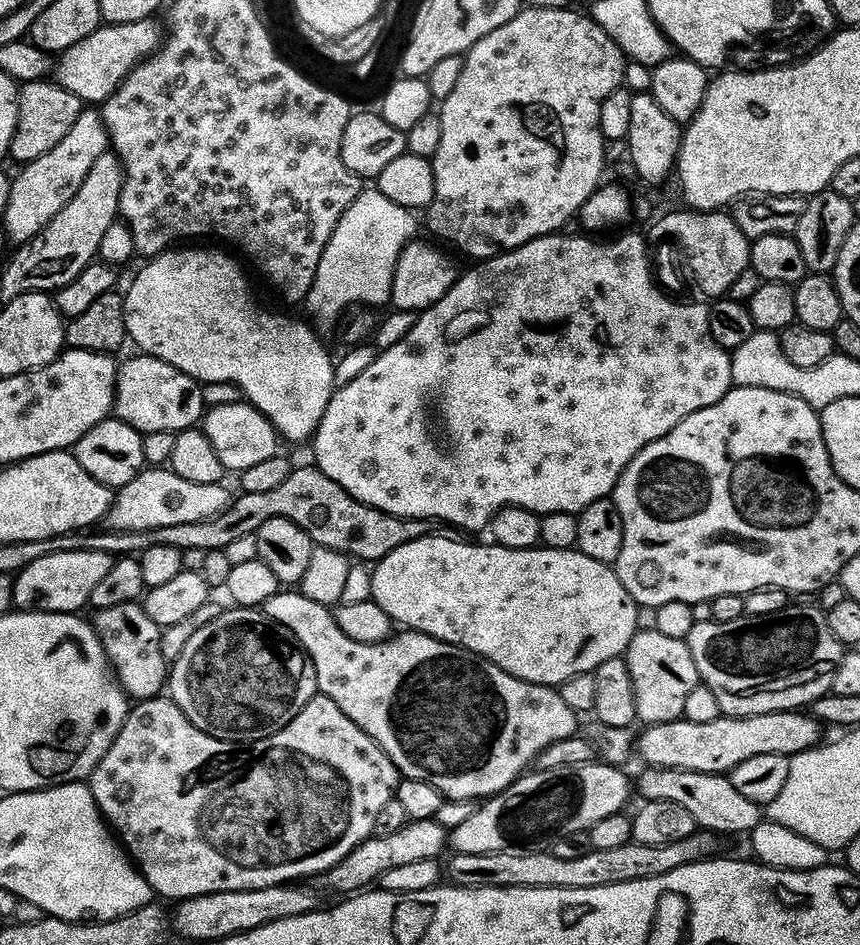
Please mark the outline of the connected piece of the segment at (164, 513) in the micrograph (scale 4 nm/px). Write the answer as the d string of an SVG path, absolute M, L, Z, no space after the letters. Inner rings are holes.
M148 466L130 482L115 489L108 508L106 524L113 532L141 532L158 526L178 526L182 522L198 522L228 507L230 495L223 483L195 484L178 478L167 466Z

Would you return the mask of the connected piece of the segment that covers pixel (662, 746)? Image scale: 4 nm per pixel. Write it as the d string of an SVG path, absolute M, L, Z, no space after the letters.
M789 710L786 712L771 712L770 714L754 714L753 716L726 716L720 715L718 718L714 718L714 722L690 722L683 718L679 720L668 720L665 724L649 724L643 729L645 732L639 733L638 739L635 741L634 748L645 761L645 765L654 768L681 768L682 770L698 770L699 772L719 772L721 774L731 773L734 766L738 766L738 762L746 762L746 758L754 758L757 754L782 754L786 757L794 757L799 752L804 752L808 748L815 748L821 743L822 737L820 737L820 731L822 731L822 725L815 716L809 714L804 710Z

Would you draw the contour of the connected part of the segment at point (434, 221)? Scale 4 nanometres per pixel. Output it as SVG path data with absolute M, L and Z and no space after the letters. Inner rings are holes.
M521 7L506 26L498 26L498 30L490 30L486 38L478 38L474 46L463 53L464 65L458 82L454 85L454 94L439 105L438 111L442 122L442 139L438 142L438 150L433 154L434 198L428 203L428 228L440 240L453 244L460 252L473 256L473 261L489 260L500 252L509 252L512 248L522 246L539 236L550 236L561 231L560 228L568 219L575 217L580 208L601 187L600 175L606 170L604 161L605 138L600 129L598 114L602 114L602 102L606 102L606 94L624 84L626 57L624 51L592 20L591 15L571 12L571 7L563 8L529 8Z

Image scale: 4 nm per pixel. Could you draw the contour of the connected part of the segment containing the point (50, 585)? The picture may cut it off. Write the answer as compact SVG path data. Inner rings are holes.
M66 550L65 552L51 552L26 566L22 571L15 573L12 582L12 603L17 609L34 612L71 612L81 611L80 607L88 604L90 594L94 594L94 586L110 571L113 556L102 550Z

